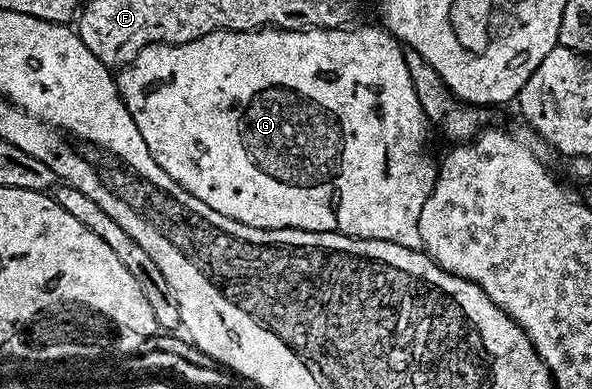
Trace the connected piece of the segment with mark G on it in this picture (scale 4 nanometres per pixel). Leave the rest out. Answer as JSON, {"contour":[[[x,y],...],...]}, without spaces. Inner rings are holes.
{"contour":[[[364,26],[361,30],[215,30],[180,46],[155,42],[153,46],[142,48],[142,52],[115,75],[116,88],[134,124],[138,124],[138,132],[142,132],[150,156],[154,156],[162,172],[171,176],[183,190],[198,196],[202,204],[210,204],[214,212],[250,224],[250,228],[334,232],[351,238],[386,240],[390,244],[402,244],[402,248],[419,250],[418,216],[434,188],[438,166],[424,155],[424,137],[430,126],[418,104],[418,92],[414,92],[410,72],[406,72],[405,47],[387,30],[376,26]]]}

